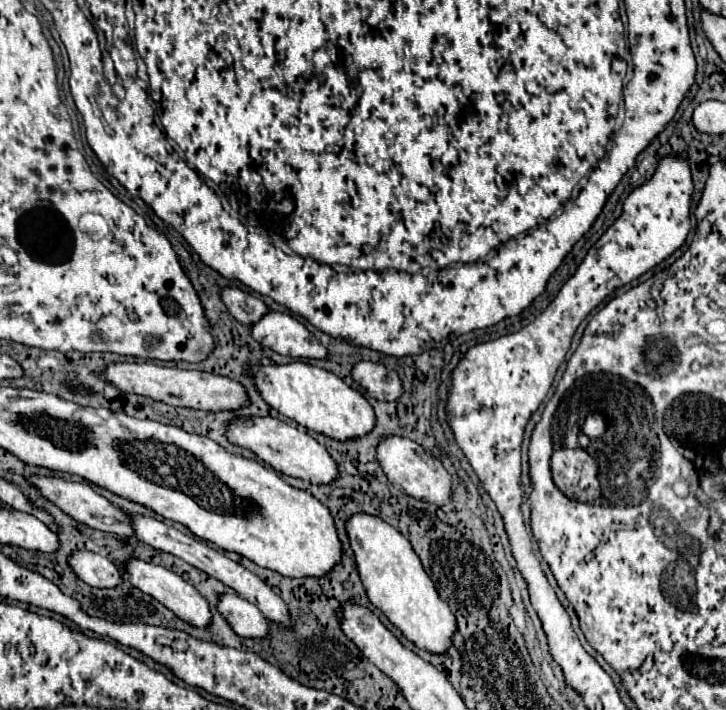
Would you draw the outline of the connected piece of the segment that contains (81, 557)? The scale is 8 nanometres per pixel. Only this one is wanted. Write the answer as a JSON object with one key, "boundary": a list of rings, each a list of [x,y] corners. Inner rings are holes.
{"boundary":[[[74,551],[68,557],[72,571],[90,587],[116,587],[122,581],[118,567],[92,551]]]}

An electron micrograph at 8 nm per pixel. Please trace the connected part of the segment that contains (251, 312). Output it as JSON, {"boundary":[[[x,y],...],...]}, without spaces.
{"boundary":[[[222,287],[220,295],[222,295],[226,309],[232,313],[232,317],[244,325],[252,325],[264,313],[268,313],[268,307],[264,305],[262,299],[258,299],[250,293],[244,293],[238,287]]]}

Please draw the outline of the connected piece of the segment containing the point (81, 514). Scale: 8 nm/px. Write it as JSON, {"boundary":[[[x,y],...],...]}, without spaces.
{"boundary":[[[28,475],[26,481],[32,483],[32,487],[36,487],[48,501],[52,501],[58,509],[68,513],[78,523],[84,523],[92,529],[124,535],[124,537],[134,535],[126,511],[122,511],[120,507],[114,507],[108,499],[98,495],[88,483],[74,483],[74,481],[66,481],[66,479],[60,479],[60,477],[44,477],[44,475]]]}

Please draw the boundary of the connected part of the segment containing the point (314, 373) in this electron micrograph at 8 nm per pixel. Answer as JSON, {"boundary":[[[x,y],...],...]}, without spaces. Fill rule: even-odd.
{"boundary":[[[294,361],[288,365],[256,365],[248,369],[248,375],[252,377],[258,393],[262,399],[282,413],[284,417],[296,421],[298,425],[324,433],[332,439],[346,441],[352,437],[362,437],[368,431],[372,431],[376,417],[370,407],[370,403],[358,393],[356,389],[348,387],[340,377],[334,373],[320,369],[316,365],[304,363],[304,361]]]}

